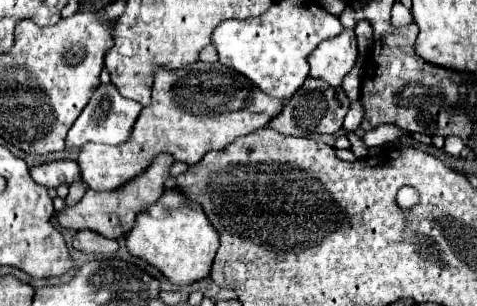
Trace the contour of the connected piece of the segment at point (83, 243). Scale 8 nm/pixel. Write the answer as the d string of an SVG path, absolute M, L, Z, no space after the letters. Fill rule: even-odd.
M80 230L74 240L72 240L74 248L80 252L104 252L104 254L112 254L118 250L118 242L100 236L98 232L92 230Z

